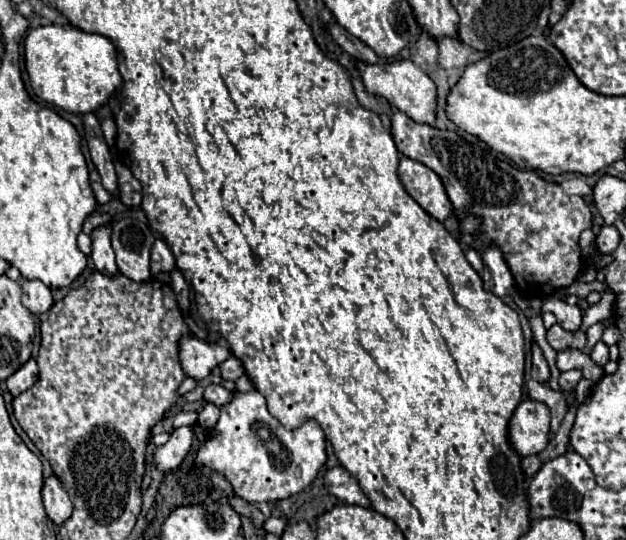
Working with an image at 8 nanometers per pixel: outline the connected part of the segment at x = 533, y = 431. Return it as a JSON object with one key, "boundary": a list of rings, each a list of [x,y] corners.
{"boundary":[[[522,401],[508,425],[508,439],[520,457],[540,453],[548,443],[550,411],[544,403]]]}

